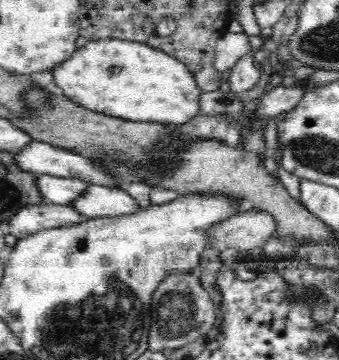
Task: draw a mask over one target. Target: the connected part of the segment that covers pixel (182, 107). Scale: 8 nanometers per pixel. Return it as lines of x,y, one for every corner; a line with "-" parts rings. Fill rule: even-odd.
120,39
88,41
52,70
55,86
88,110
134,122
181,125
199,114
201,90
183,61
147,44

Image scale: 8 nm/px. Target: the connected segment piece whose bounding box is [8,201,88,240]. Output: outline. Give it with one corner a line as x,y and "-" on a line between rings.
43,201
40,205
25,205
18,209
8,222
11,235
20,239
50,228
65,228
88,220
73,206
58,205

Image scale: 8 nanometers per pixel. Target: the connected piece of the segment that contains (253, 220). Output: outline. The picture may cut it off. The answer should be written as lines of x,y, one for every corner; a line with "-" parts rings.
251,210
212,227
209,248
216,251
226,248
244,251
262,247
268,240
275,238
276,227
278,225
270,214

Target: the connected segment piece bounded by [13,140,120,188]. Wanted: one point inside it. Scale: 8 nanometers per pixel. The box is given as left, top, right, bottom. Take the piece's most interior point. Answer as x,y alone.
40,157

